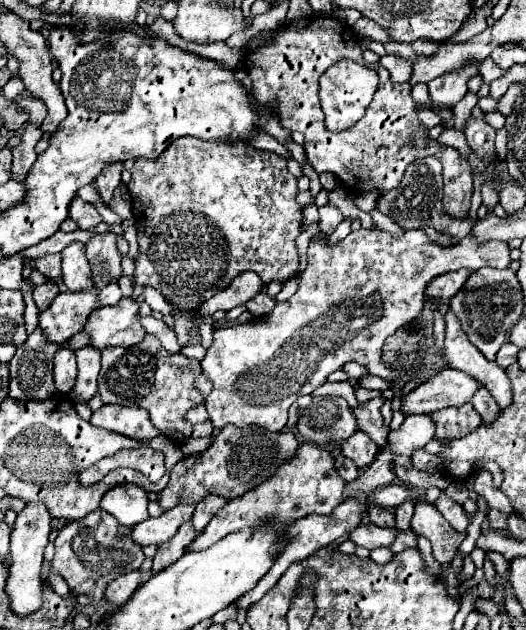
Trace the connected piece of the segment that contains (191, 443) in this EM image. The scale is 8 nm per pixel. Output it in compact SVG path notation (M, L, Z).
M213 436L204 438L190 437L186 439L180 447L185 456L195 455L195 453L201 453L201 451L208 449L212 445L214 439Z

